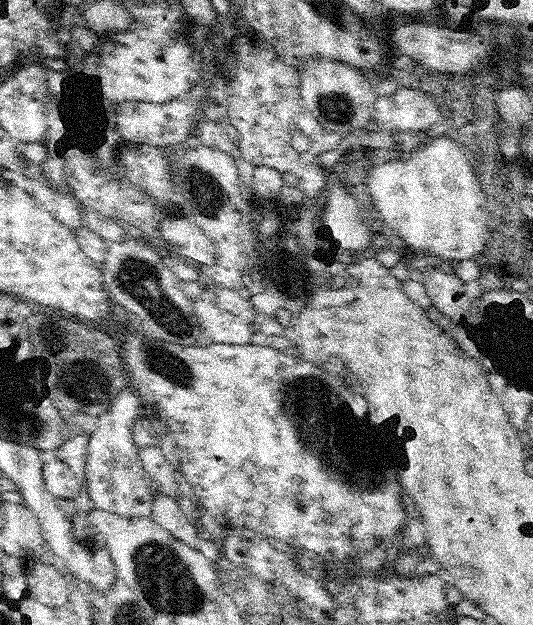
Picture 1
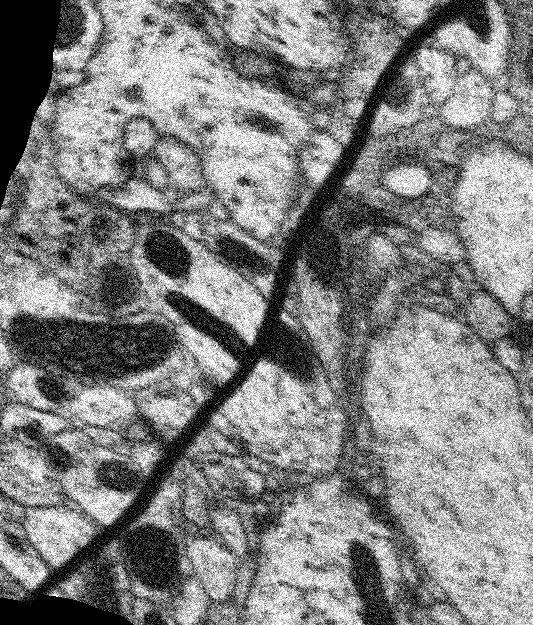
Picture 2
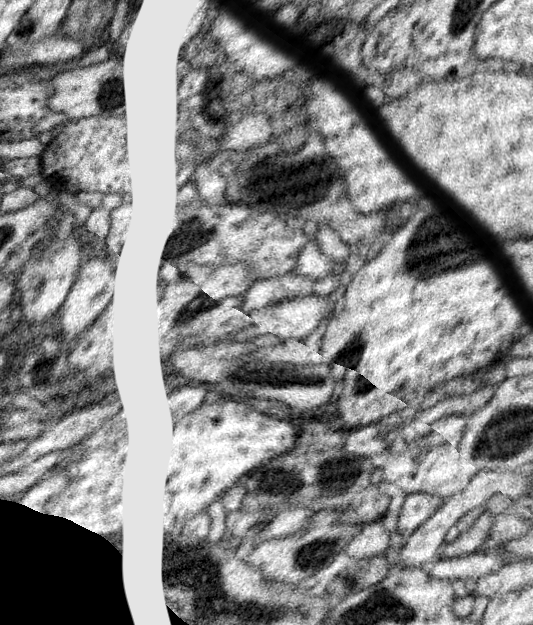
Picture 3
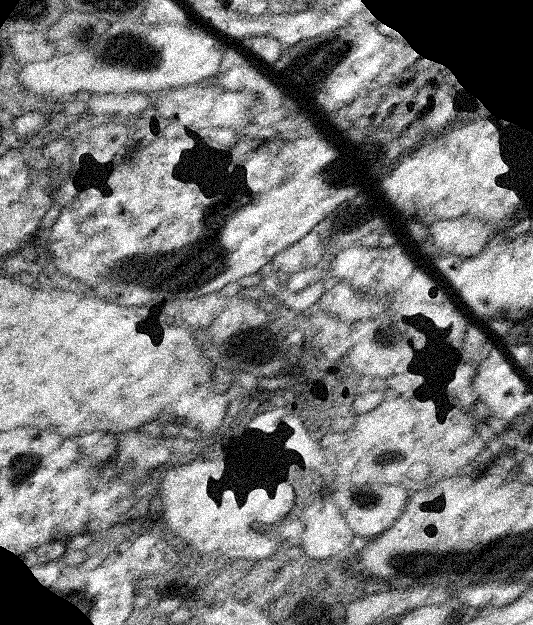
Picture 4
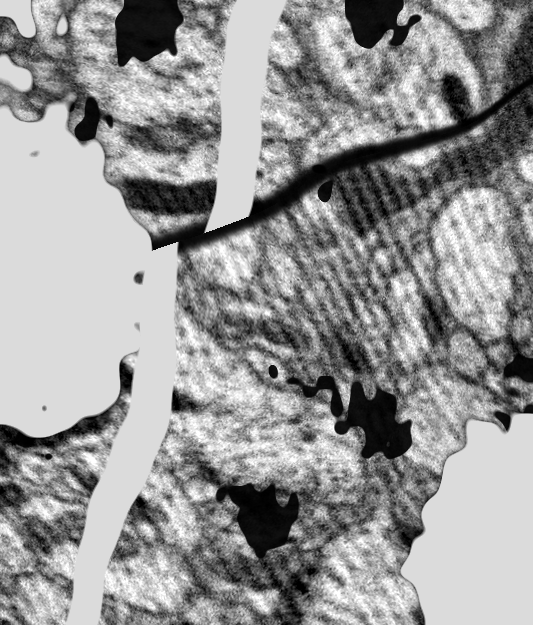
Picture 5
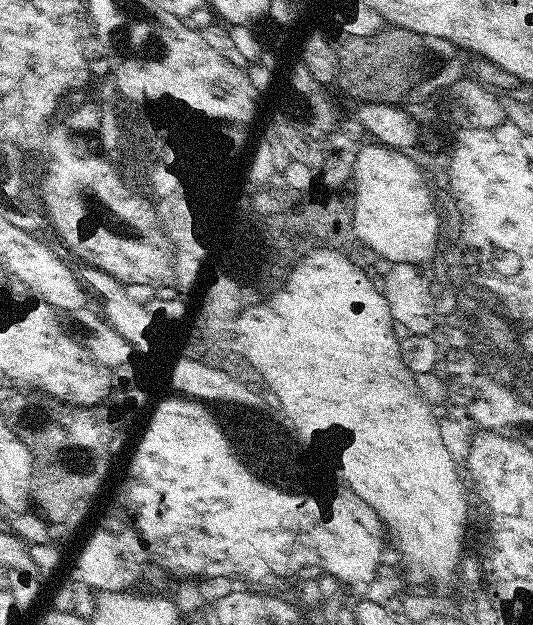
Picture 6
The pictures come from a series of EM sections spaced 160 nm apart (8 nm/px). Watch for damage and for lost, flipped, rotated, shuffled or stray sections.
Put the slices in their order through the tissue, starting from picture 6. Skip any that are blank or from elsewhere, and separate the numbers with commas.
6, 3, 1, 4, 2, 5

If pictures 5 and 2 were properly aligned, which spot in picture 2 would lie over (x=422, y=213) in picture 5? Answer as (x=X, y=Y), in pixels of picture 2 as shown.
(x=456, y=187)

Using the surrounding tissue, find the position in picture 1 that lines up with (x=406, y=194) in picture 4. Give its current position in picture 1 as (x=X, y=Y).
(x=68, y=279)

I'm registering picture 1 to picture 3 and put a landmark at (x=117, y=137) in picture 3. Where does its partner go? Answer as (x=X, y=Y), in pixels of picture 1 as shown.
(x=290, y=113)

